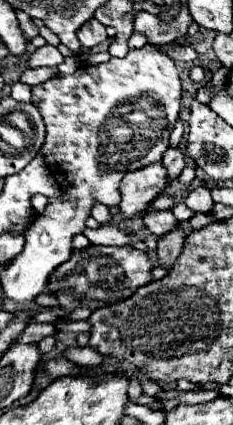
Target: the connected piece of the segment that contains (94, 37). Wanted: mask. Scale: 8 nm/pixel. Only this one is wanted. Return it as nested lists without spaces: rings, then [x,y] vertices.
[[[91,19],[91,21],[87,21],[85,25],[79,27],[77,37],[81,41],[81,47],[89,49],[89,47],[95,47],[95,45],[103,43],[107,39],[107,33],[105,33],[105,27],[97,19]]]

